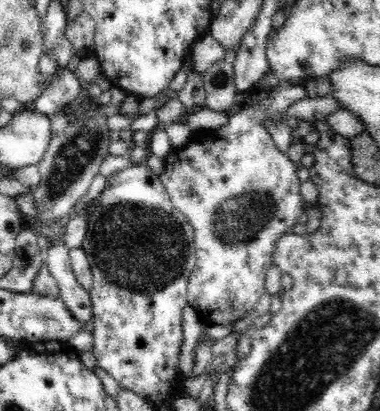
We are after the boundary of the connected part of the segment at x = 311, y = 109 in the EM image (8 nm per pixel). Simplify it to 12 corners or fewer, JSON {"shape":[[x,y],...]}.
{"shape":[[331,94],[303,98],[285,112],[314,123],[343,109]]}

